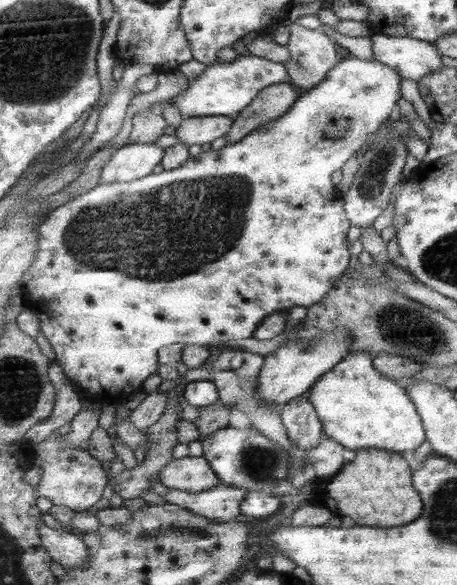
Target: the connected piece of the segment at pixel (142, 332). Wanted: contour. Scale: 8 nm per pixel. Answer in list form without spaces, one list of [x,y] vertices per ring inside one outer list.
[[[351,55],[331,68],[315,89],[302,93],[301,98],[297,99],[295,106],[284,117],[246,135],[233,145],[227,143],[218,151],[201,152],[196,157],[191,156],[185,165],[177,169],[163,169],[160,173],[150,173],[131,183],[99,184],[52,210],[45,223],[39,227],[38,258],[24,275],[20,286],[27,295],[28,309],[42,319],[42,333],[50,342],[55,353],[54,361],[62,367],[65,376],[80,391],[92,396],[93,401],[119,401],[118,405],[122,405],[129,401],[133,393],[143,391],[143,381],[158,372],[158,351],[162,347],[176,343],[210,347],[225,341],[249,339],[254,337],[255,331],[266,317],[295,306],[310,307],[321,302],[338,285],[351,259],[351,251],[345,243],[349,240],[352,223],[348,219],[343,196],[333,183],[333,175],[335,171],[343,169],[343,165],[353,155],[358,155],[374,135],[378,134],[381,126],[391,119],[397,101],[402,99],[402,78],[397,70],[381,63],[376,57],[367,61]]]

